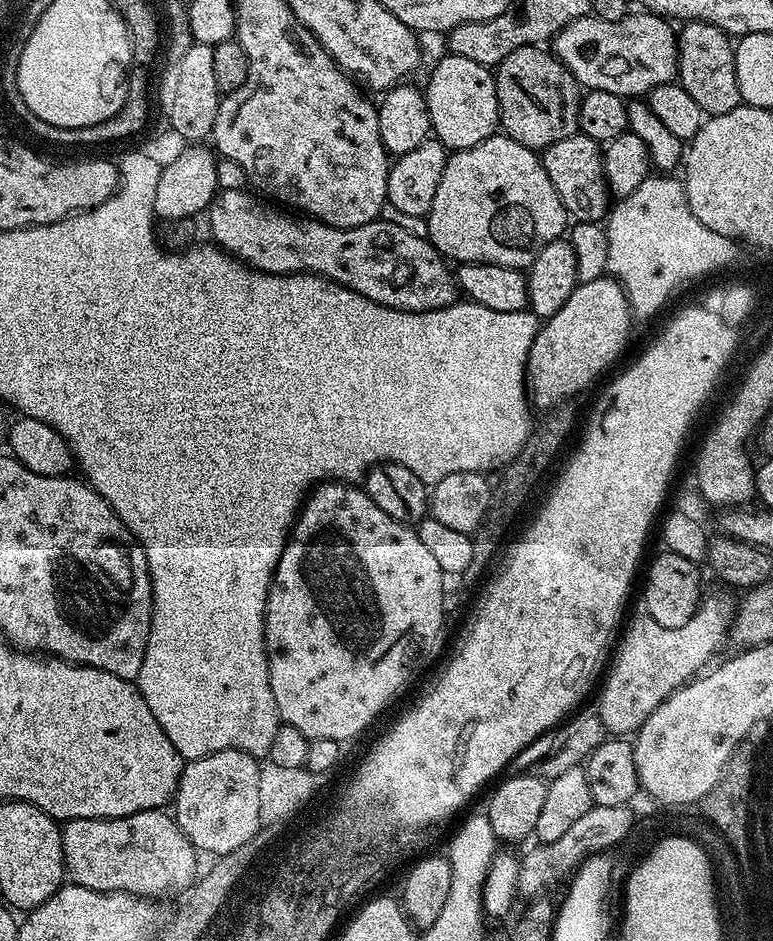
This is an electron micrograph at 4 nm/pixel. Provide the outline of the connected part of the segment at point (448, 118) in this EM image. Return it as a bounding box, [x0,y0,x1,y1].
[426,54,500,149]

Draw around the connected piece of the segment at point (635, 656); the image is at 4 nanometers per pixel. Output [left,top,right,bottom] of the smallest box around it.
[598,592,734,738]

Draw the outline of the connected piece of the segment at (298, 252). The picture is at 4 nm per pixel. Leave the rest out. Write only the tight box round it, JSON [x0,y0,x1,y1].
[206,190,458,312]

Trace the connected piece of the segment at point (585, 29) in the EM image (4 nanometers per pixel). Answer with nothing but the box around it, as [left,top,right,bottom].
[550,10,679,98]

